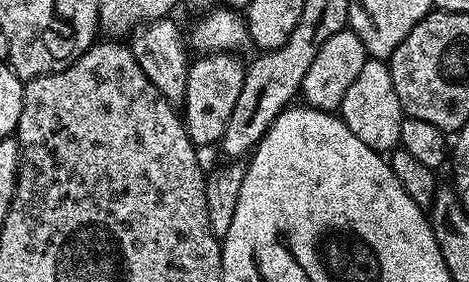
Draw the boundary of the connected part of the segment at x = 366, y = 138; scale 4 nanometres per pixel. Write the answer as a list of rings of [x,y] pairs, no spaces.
[[[365,59],[358,78],[350,82],[350,90],[346,90],[346,98],[342,98],[338,115],[354,138],[362,138],[362,142],[376,152],[388,154],[399,145],[406,113],[394,90],[391,67],[383,59]]]

